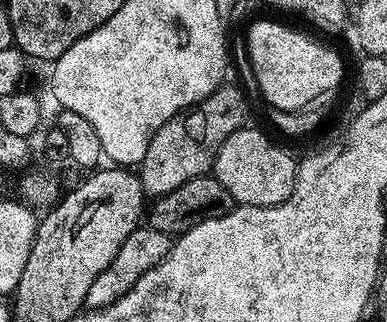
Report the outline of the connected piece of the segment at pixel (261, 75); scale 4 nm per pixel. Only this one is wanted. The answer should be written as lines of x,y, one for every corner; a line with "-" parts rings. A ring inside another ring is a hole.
276,21
254,22
246,32
246,40
254,79
258,79
259,96
264,97
266,106
290,112
326,91
341,88
344,61
330,46

